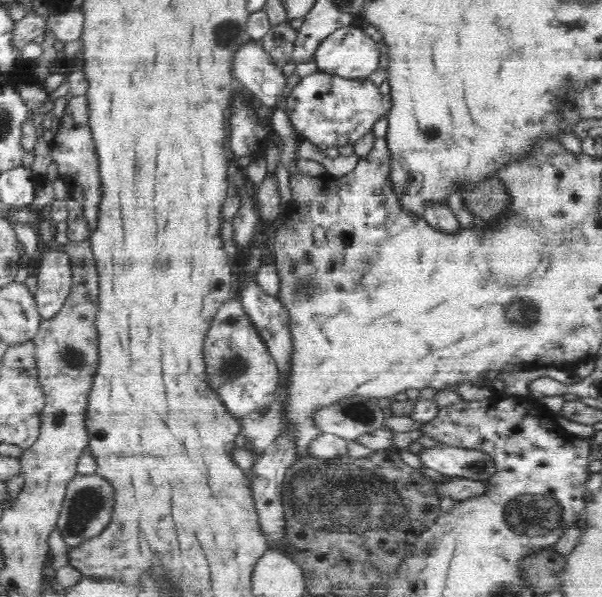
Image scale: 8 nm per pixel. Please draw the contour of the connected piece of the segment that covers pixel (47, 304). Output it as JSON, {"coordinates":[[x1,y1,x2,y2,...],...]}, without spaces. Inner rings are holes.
{"coordinates":[[46,248,40,254,35,299,41,322,54,320,62,312,72,288,72,271,66,253]]}

